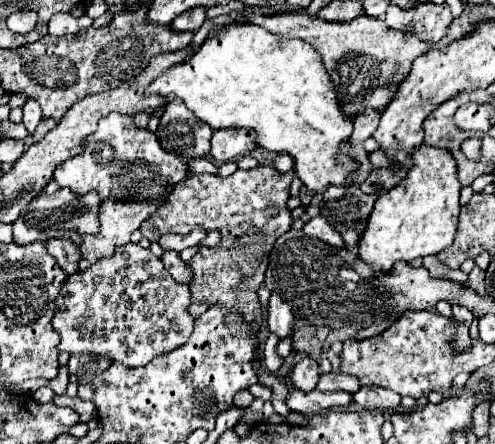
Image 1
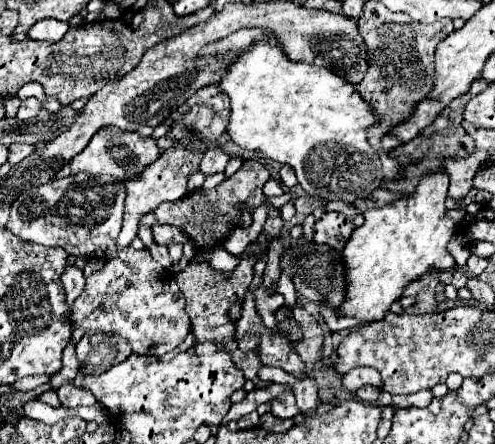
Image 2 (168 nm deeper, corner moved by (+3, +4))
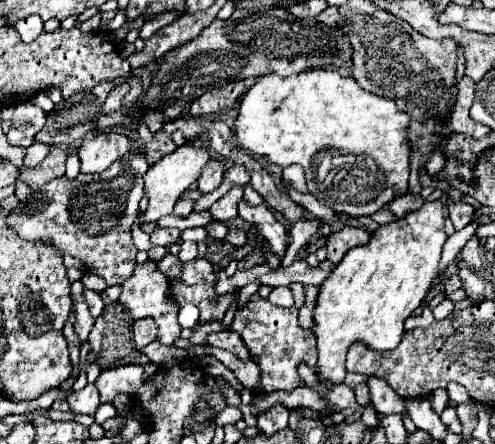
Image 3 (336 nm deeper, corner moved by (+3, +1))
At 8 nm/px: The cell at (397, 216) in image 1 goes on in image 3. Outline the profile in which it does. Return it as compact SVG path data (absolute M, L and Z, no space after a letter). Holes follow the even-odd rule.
M441 201L425 203L405 219L381 225L365 247L351 249L335 271L323 281L313 309L313 335L317 339L319 361L315 373L327 387L345 381L347 349L361 341L375 351L391 351L401 343L405 319L421 305L437 275L441 249L447 239L443 229Z

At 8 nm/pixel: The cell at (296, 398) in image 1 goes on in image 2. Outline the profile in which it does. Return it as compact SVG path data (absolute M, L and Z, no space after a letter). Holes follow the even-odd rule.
M283 392L279 394L273 402L271 402L271 414L277 418L293 418L299 414L299 406L295 404L295 396L291 392Z

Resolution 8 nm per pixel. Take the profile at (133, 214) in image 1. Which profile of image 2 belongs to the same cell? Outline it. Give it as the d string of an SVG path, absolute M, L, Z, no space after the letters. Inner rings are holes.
M169 148L161 154L159 160L151 164L139 178L125 182L125 214L123 214L123 226L117 236L117 250L123 250L129 246L129 242L137 236L137 224L139 218L147 212L153 212L161 202L165 200L177 200L187 194L187 180L191 174L199 172L199 162L203 158L201 150L187 150L187 148Z

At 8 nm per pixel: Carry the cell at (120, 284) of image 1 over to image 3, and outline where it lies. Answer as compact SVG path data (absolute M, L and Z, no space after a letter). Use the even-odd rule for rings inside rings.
M153 261L137 265L133 277L129 281L125 281L121 287L123 287L123 291L121 291L119 301L123 305L127 305L127 309L131 311L131 315L135 319L139 319L139 317L153 317L157 321L157 325L159 325L157 341L159 343L173 345L181 337L181 325L177 323L179 305L175 305L175 299L171 297L171 289L169 289L167 277L161 271L157 271L157 267L155 267Z

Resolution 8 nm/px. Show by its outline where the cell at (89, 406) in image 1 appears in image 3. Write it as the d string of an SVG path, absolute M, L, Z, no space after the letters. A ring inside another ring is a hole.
M87 383L85 389L81 391L71 391L67 397L67 403L71 405L73 413L83 413L83 415L95 415L95 411L99 409L101 401L99 401L99 391L93 383Z

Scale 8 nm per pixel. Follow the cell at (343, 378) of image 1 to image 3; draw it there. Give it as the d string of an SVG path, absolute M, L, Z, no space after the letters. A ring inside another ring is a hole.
M371 377L369 379L369 389L371 389L371 401L373 407L381 413L381 415L407 415L405 409L405 399L401 399L385 381L379 381L379 377Z

